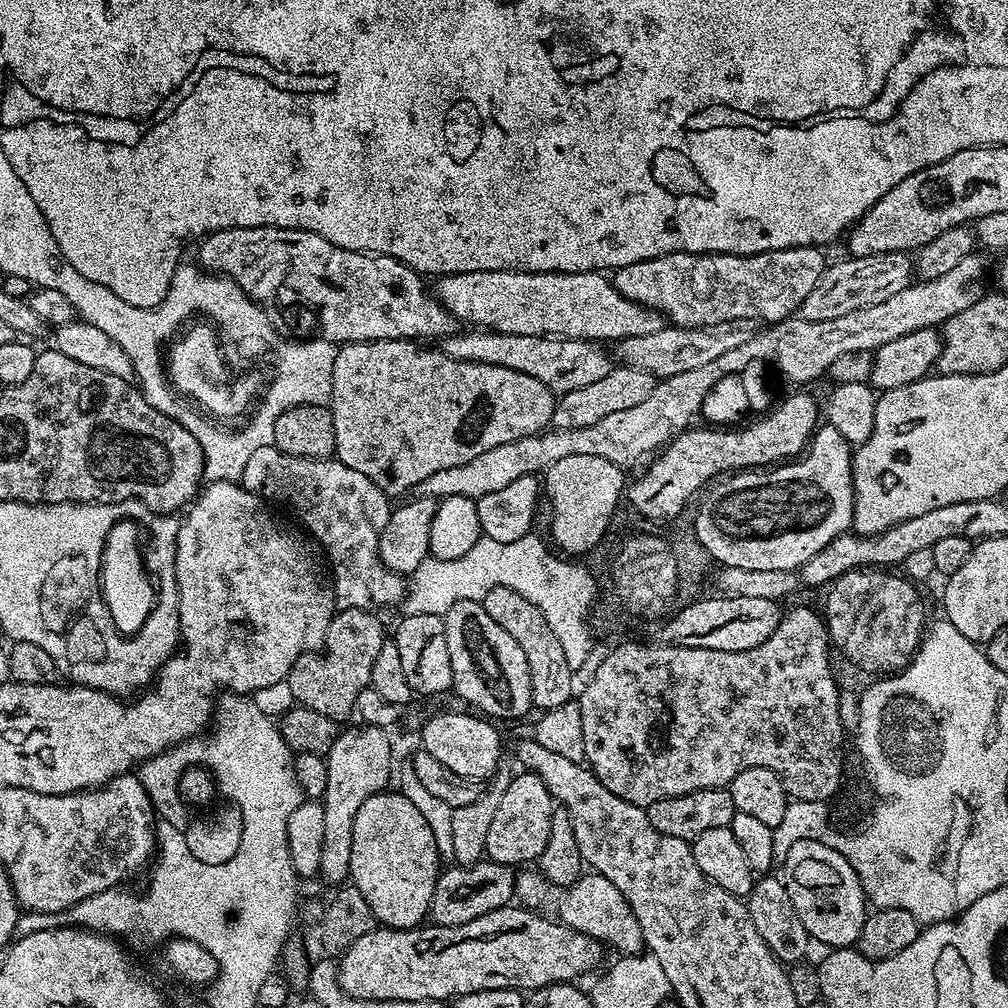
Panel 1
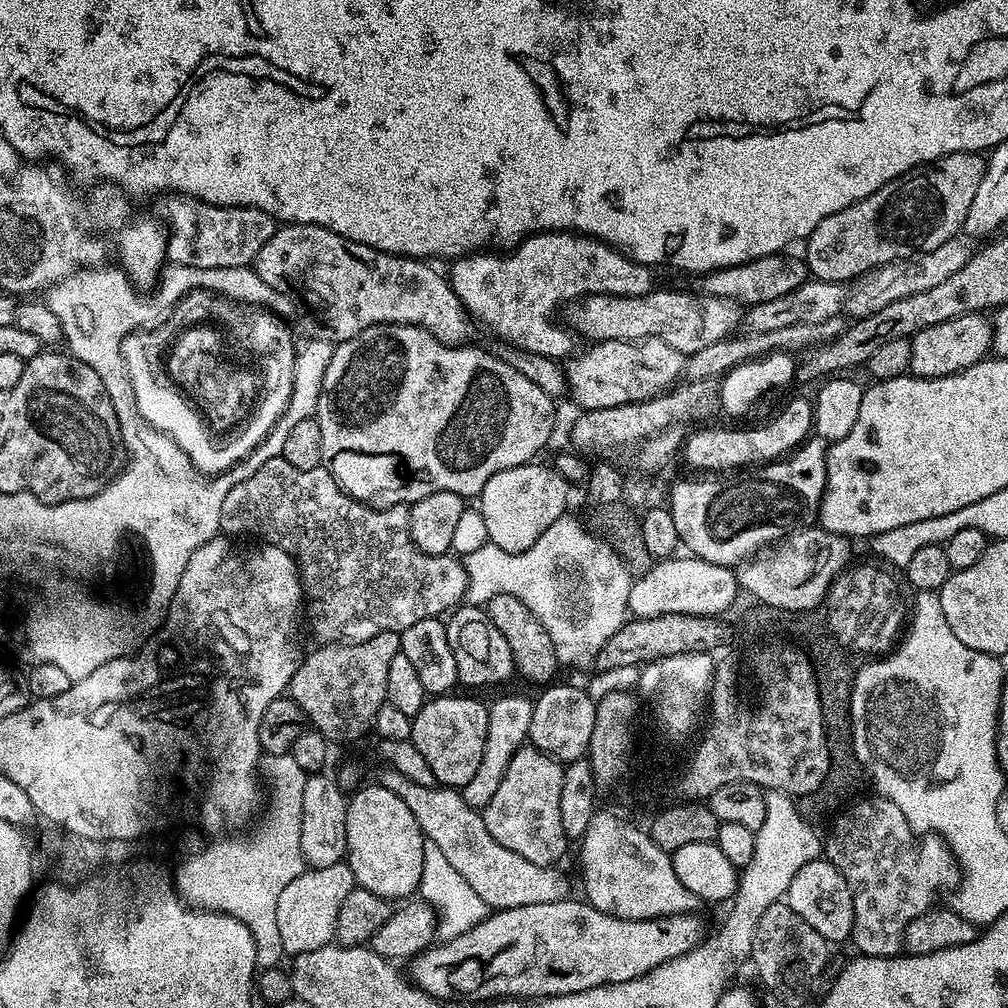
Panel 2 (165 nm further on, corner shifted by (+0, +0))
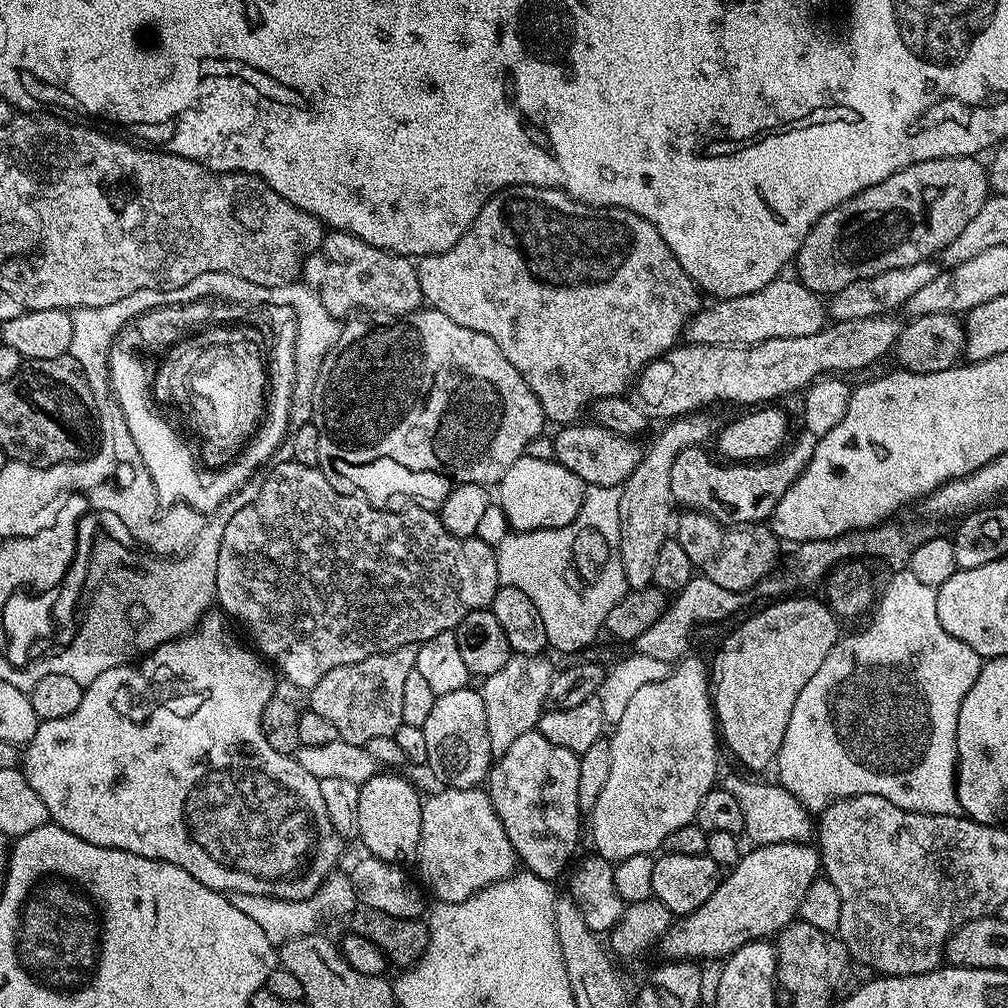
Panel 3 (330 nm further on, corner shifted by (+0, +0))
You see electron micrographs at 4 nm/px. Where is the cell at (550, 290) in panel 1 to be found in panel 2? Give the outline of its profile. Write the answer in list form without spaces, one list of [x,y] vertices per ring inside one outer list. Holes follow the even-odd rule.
[[[664,288],[644,296],[586,296],[571,308],[567,323],[586,336],[587,341],[662,338],[666,346],[674,346],[674,350],[685,354],[706,350],[706,346],[714,346],[714,342],[727,340],[742,324],[742,308],[736,301],[706,296],[696,290],[671,292]]]

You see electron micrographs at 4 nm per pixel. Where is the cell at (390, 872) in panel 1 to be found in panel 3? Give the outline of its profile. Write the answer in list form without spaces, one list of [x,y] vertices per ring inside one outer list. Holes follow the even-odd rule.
[[[384,770],[371,776],[360,785],[358,794],[358,840],[368,849],[367,855],[384,860],[388,864],[403,865],[417,855],[420,850],[420,831],[422,830],[422,796],[408,780],[391,776]]]

